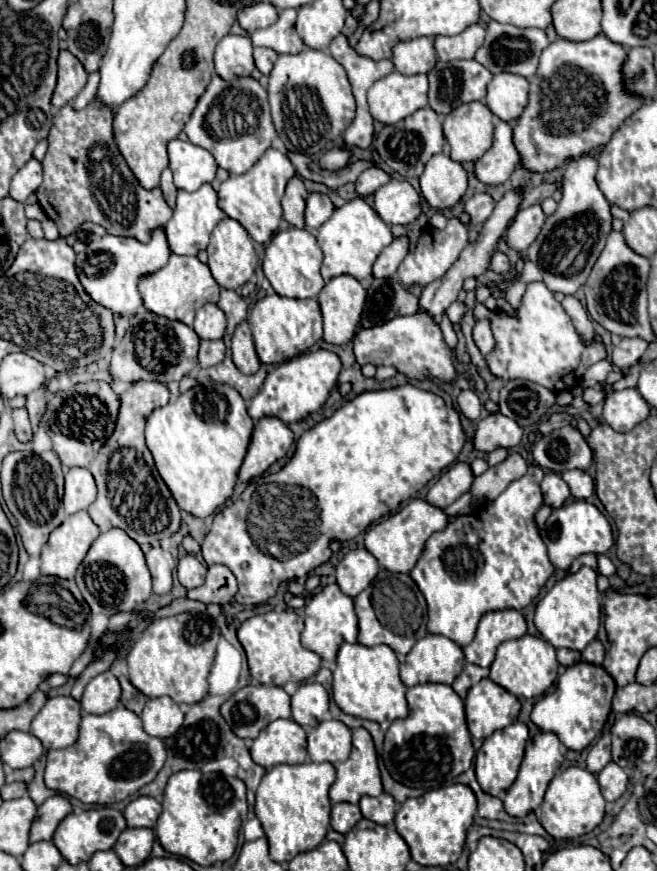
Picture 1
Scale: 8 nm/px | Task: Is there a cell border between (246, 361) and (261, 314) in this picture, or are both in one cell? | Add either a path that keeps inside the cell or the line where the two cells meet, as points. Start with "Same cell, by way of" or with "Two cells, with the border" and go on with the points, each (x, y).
Two cells, with the border (247, 321), (249, 322), (252, 331), (256, 354), (258, 355), (261, 364)

